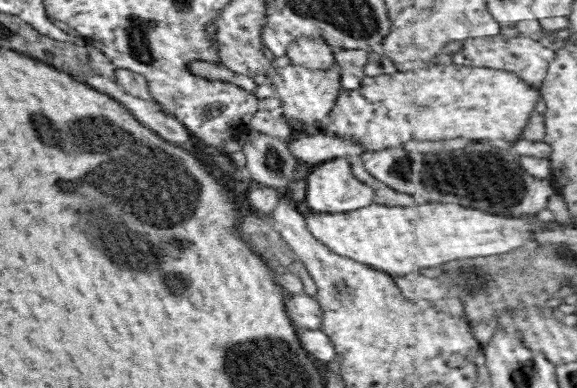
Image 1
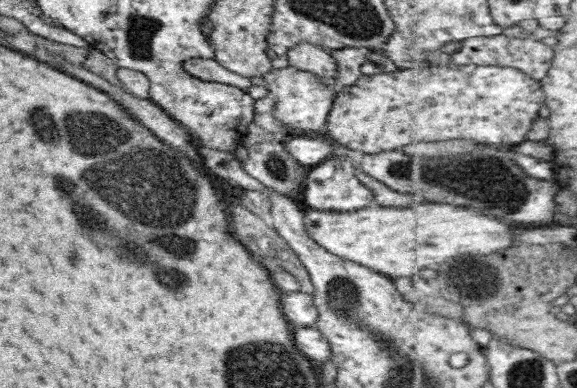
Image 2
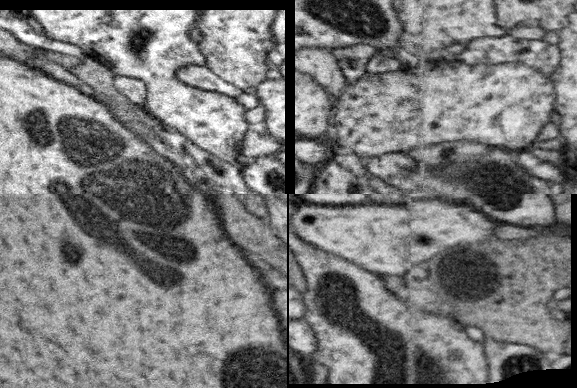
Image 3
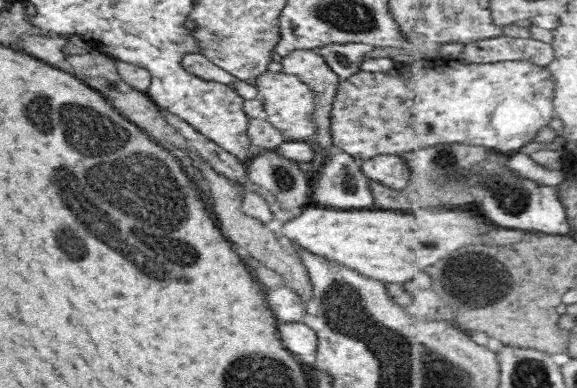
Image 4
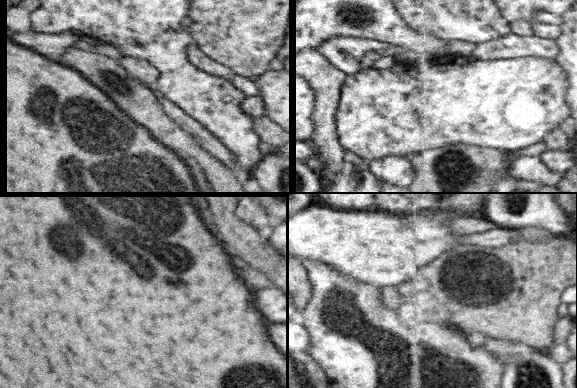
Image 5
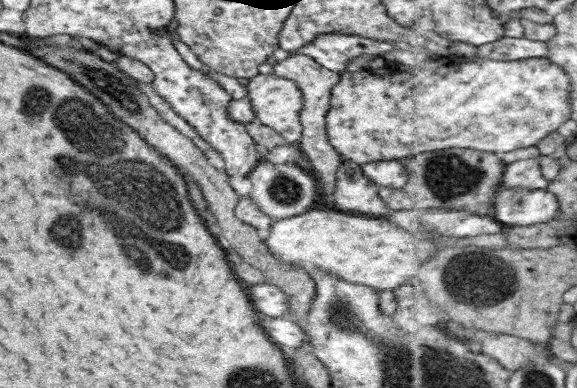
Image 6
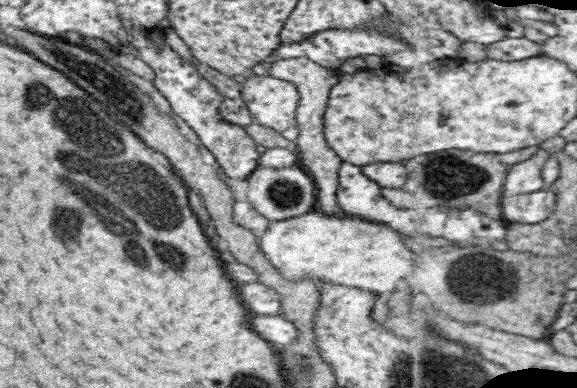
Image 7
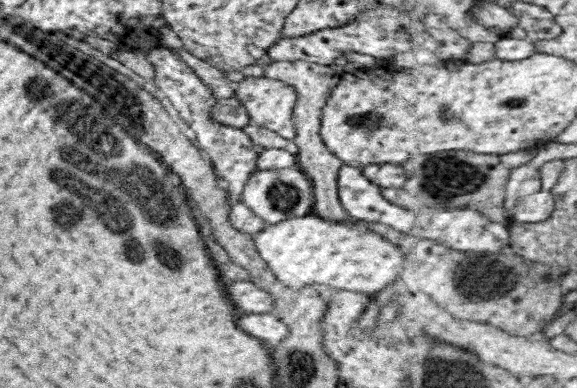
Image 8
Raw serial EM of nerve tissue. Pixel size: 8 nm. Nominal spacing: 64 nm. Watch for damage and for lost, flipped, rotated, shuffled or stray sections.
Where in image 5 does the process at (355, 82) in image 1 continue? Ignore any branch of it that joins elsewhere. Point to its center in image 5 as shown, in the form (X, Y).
(345, 53)

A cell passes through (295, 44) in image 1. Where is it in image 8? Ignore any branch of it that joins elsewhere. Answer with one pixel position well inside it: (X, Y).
(314, 82)

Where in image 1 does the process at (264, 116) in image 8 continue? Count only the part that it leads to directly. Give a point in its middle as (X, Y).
(308, 96)

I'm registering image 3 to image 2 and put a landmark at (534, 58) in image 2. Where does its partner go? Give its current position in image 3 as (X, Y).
(540, 58)

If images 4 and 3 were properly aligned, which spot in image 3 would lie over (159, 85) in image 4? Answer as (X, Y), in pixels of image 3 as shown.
(155, 94)

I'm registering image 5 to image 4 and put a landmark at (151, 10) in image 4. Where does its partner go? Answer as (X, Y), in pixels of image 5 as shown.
(157, 7)

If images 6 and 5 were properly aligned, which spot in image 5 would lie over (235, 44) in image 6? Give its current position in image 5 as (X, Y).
(241, 41)

